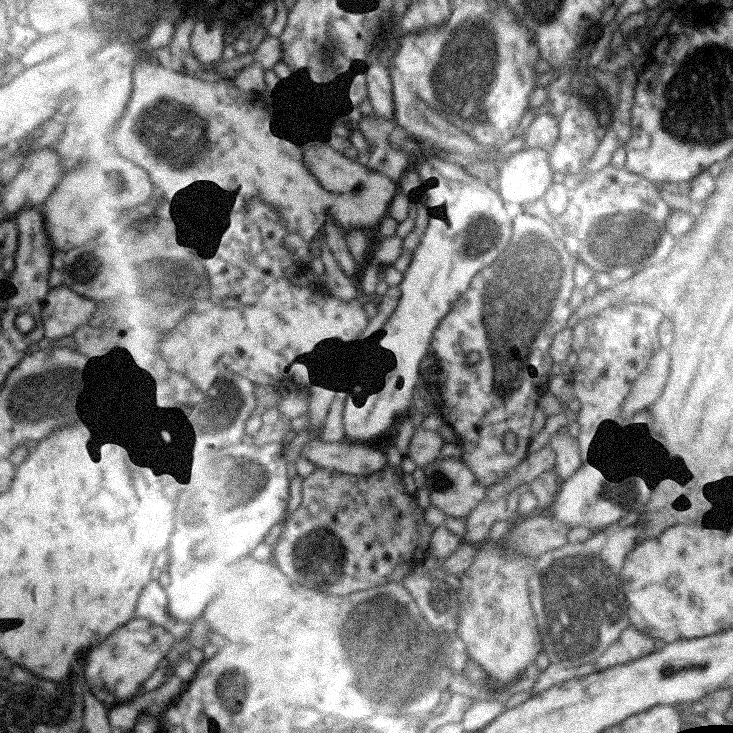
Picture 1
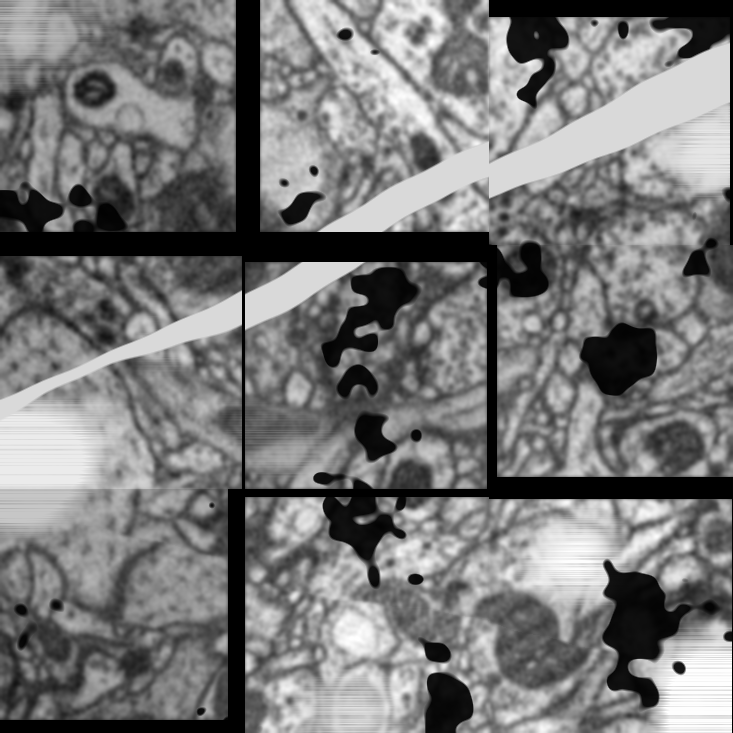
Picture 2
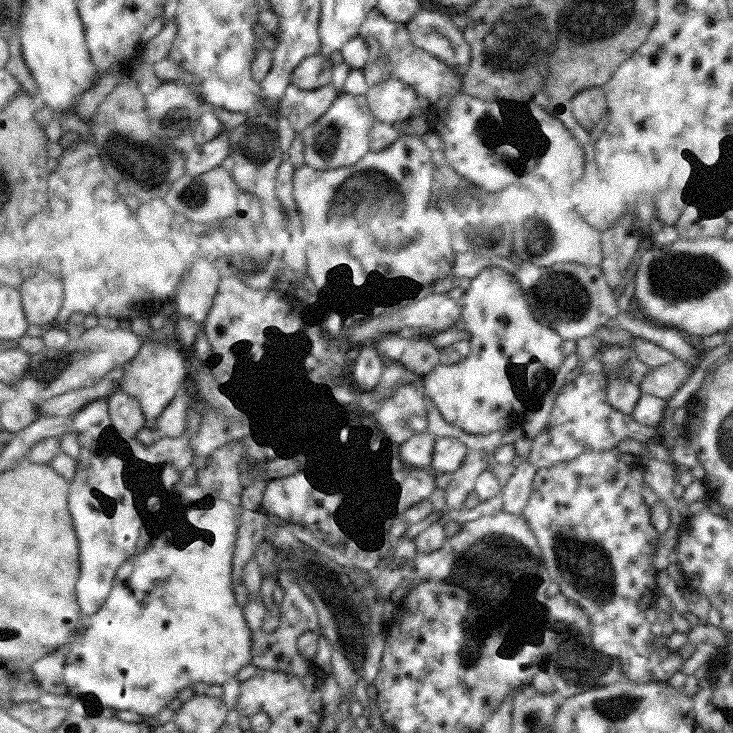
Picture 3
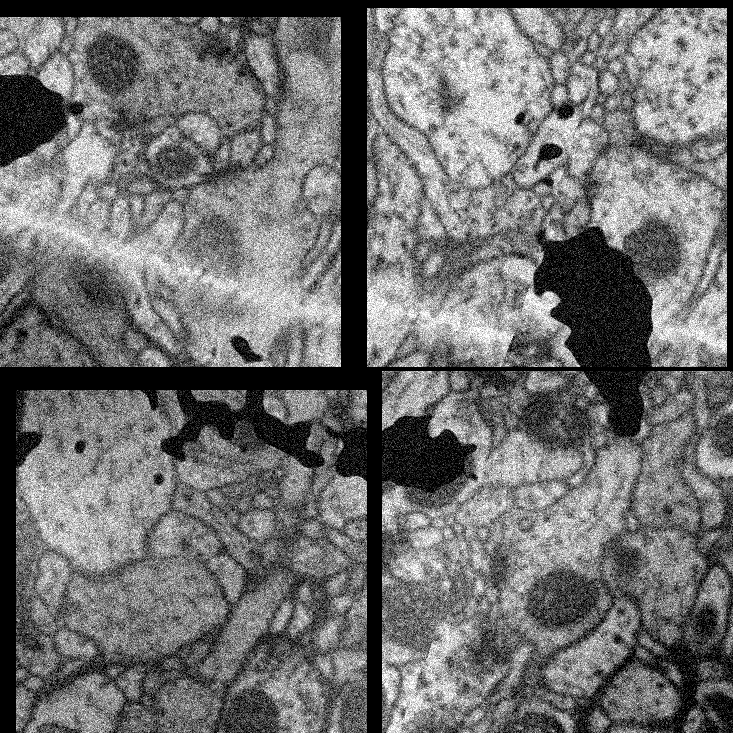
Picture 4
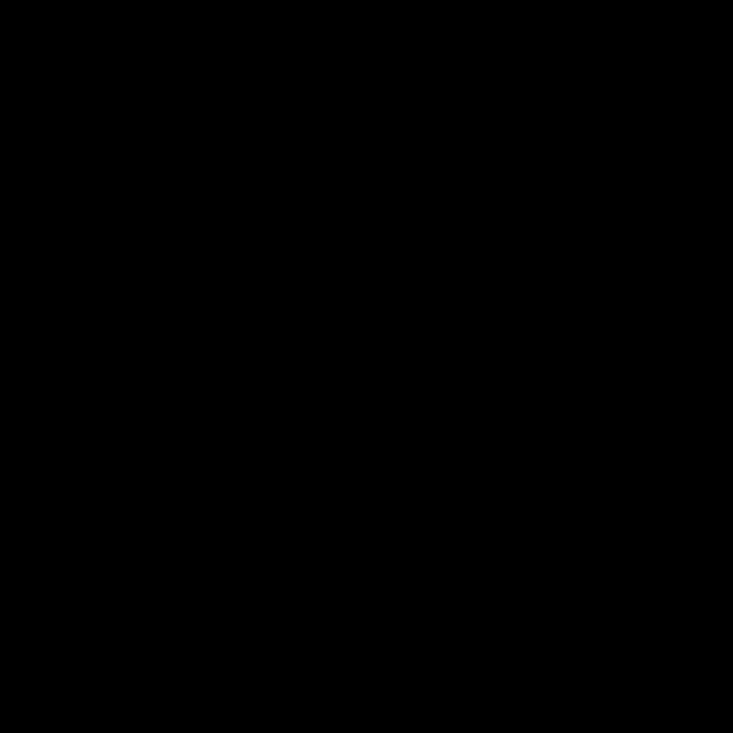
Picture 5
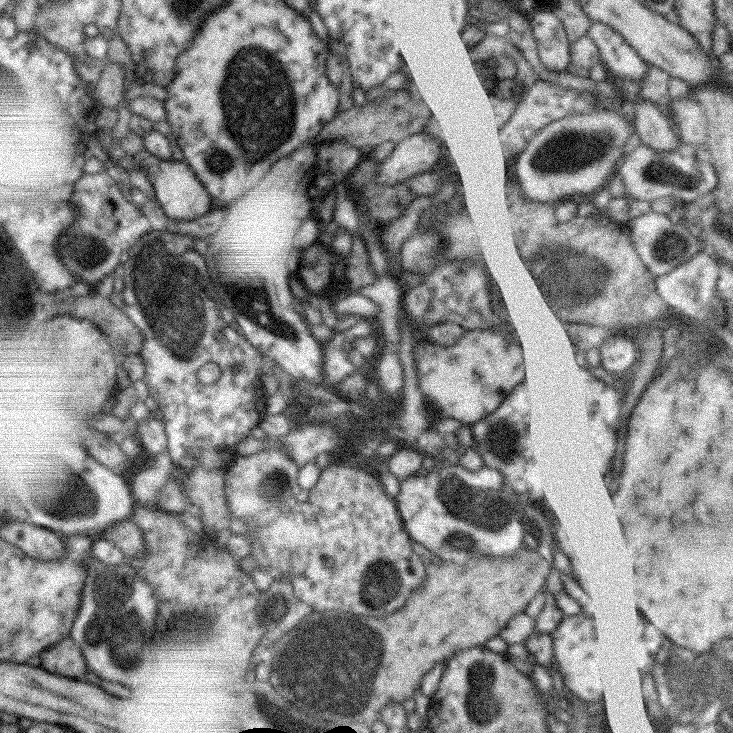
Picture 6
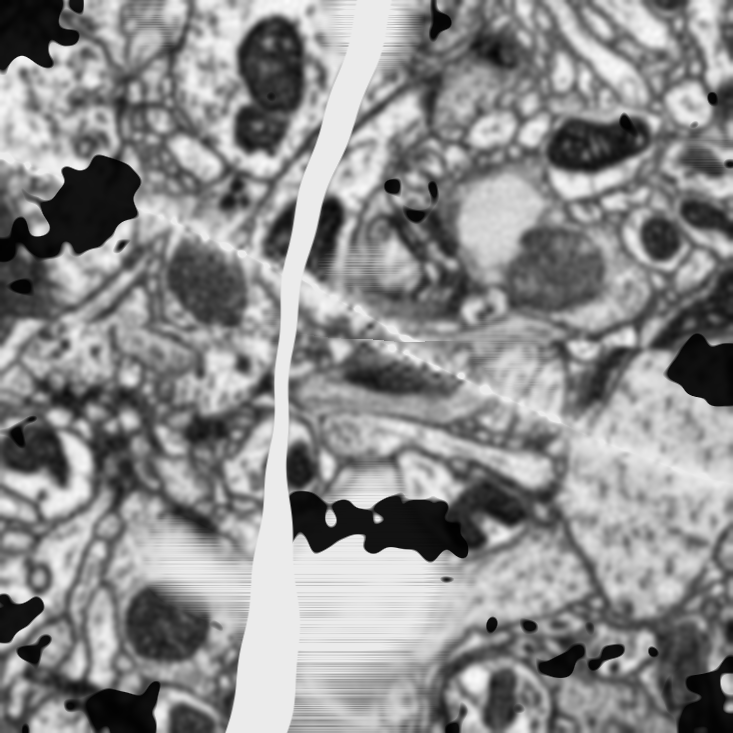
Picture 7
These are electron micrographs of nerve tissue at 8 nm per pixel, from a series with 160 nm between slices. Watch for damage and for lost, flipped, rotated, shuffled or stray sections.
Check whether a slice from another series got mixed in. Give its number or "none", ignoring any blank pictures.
3

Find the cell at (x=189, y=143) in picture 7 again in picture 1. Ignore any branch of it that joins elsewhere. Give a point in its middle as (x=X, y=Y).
(x=524, y=176)

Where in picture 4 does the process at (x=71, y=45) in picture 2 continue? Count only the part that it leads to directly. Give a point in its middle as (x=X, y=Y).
(x=54, y=78)

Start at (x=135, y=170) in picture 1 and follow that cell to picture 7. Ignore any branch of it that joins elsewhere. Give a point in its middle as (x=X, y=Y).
(x=721, y=171)

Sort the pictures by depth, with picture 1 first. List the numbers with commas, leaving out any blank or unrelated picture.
1, 6, 7, 2, 4

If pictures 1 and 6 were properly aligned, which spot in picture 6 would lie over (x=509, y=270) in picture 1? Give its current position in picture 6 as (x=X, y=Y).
(x=183, y=290)

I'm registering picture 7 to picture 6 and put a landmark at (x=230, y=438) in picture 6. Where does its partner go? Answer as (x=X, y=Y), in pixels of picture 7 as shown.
(x=232, y=439)

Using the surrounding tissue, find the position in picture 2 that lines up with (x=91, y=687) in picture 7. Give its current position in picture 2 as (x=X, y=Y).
(x=616, y=718)

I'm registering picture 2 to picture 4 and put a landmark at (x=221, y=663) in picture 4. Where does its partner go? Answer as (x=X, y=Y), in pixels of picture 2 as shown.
(x=211, y=629)

